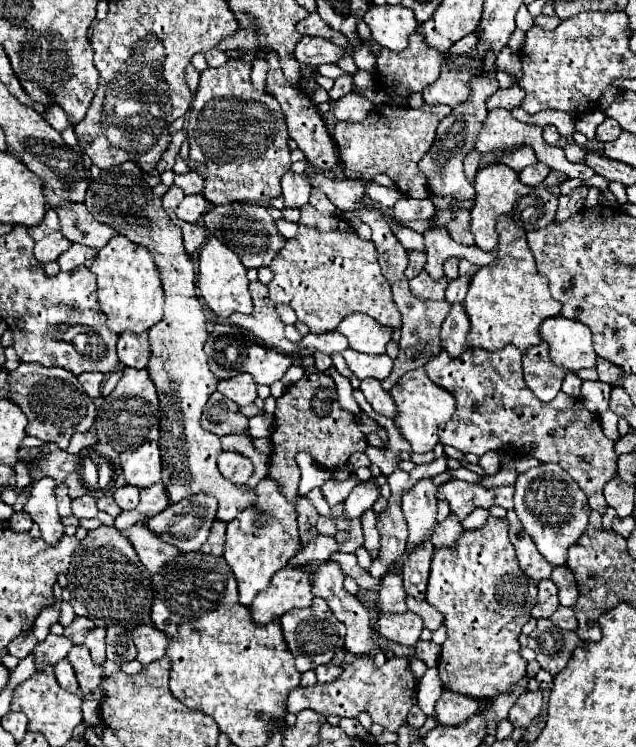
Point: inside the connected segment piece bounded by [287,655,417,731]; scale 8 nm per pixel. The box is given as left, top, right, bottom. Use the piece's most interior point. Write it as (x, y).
(387, 693)

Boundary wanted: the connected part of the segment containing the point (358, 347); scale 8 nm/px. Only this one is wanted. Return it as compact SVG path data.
M363 313L347 315L337 331L347 337L349 347L353 351L369 355L380 355L385 353L386 345L391 340L393 330L385 329L379 325L373 317Z

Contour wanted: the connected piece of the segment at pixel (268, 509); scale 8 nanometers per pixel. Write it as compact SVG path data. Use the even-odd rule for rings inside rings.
M261 479L255 487L257 505L243 509L233 521L227 523L225 539L225 561L231 567L239 583L239 601L241 605L251 605L251 601L269 587L269 581L275 571L283 569L287 561L299 553L301 541L297 533L297 513L295 503L287 501L273 479Z

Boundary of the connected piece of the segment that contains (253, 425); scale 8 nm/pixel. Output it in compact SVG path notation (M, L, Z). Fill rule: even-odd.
M259 413L249 419L249 429L253 437L269 437L271 431L275 429L275 415L271 413Z

